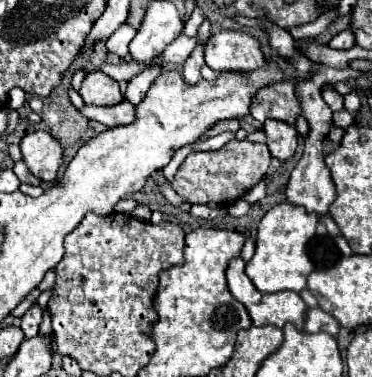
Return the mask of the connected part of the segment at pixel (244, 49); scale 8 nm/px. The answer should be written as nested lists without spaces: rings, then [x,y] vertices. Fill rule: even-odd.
[[[220,31],[206,45],[206,65],[216,73],[236,71],[250,75],[258,67],[264,67],[264,55],[254,37],[240,31]]]

